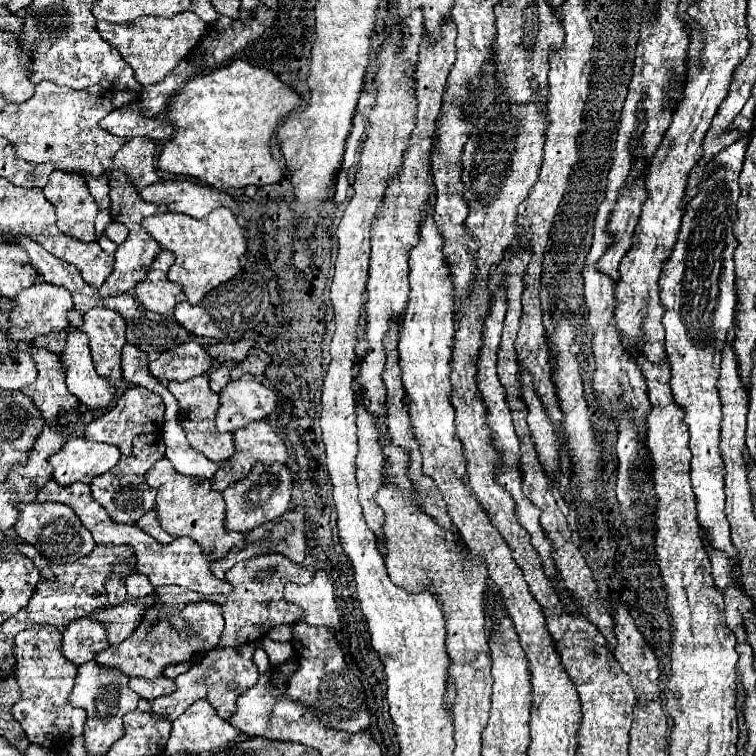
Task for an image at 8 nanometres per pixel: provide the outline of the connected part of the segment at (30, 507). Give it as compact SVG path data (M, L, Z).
M58 502L22 504L20 518L14 524L14 530L24 542L38 548L38 552L54 564L72 564L74 560L80 560L82 556L90 554L96 546L90 532L84 528L84 524L74 514L74 510L68 508L66 504L58 504Z

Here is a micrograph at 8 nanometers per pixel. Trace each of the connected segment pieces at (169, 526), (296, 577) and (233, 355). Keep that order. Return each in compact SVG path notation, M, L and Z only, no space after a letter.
M162 458L158 460L148 472L146 472L146 482L156 488L156 516L160 526L172 536L188 536L194 542L200 544L202 552L208 556L208 560L220 560L228 554L232 546L246 544L244 534L238 532L226 532L224 528L224 498L220 492L212 490L210 480L198 480L196 476L182 476L180 472L174 470L170 460Z
M264 554L234 564L226 572L226 582L230 582L234 590L226 598L210 598L210 602L220 604L222 618L226 622L216 648L252 644L264 638L274 626L298 622L302 618L302 608L284 600L284 586L288 582L308 584L308 580L312 580L312 572L300 564L294 564L282 554Z
M240 340L240 342L216 342L206 348L208 356L214 362L242 362L248 356L248 350L254 346L254 340Z

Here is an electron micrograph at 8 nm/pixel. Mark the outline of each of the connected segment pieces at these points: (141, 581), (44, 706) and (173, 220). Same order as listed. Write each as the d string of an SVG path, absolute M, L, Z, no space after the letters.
M132 574L128 580L126 580L126 588L128 588L128 596L130 598L142 598L142 596L148 596L154 592L154 586L146 582L146 576L138 574L136 576Z
M32 626L22 630L14 640L14 656L20 698L12 706L12 716L20 722L32 744L60 752L64 748L62 744L82 736L86 720L86 712L82 708L72 708L68 702L78 668L62 656L62 634L54 626Z
M216 208L210 216L196 220L186 214L156 214L142 220L148 234L174 254L174 264L168 270L168 280L182 286L190 304L198 304L212 288L230 280L240 272L240 256L246 252L246 238L236 216L228 208Z

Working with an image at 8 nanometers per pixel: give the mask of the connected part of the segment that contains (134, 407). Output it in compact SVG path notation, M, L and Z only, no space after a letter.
M132 386L128 388L114 404L114 408L106 410L102 416L98 416L96 420L92 420L86 428L84 428L84 438L86 440L94 440L94 442L106 442L106 444L114 444L122 454L130 454L132 452L132 440L138 434L146 434L146 432L160 432L162 430L162 416L164 416L164 404L162 398L148 392L142 386Z

